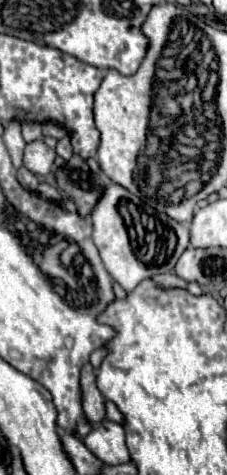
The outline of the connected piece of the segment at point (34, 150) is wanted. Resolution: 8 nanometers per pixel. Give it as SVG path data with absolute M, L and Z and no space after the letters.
M34 140L30 144L26 144L24 150L24 166L32 172L32 174L48 174L52 172L52 164L54 164L56 152L52 148L48 148L42 140Z

